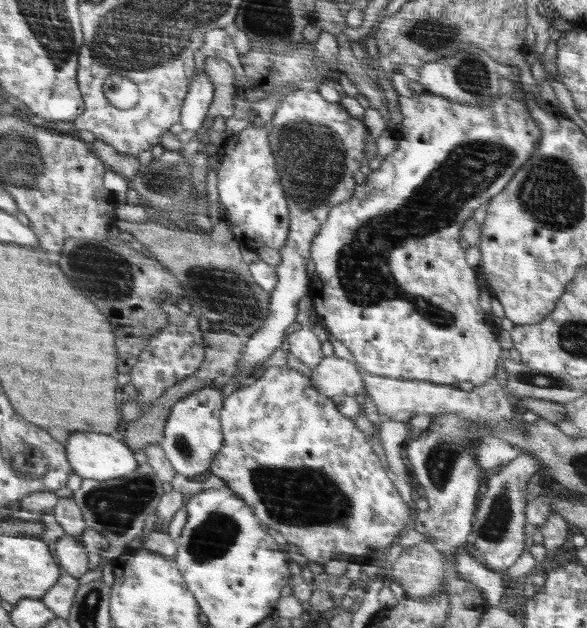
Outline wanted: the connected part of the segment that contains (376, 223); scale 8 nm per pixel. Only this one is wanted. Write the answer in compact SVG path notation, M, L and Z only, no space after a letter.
M519 81L514 82L516 91L511 94L499 93L499 97L493 98L490 105L478 107L478 105L462 105L445 98L445 96L423 92L413 98L398 96L399 111L403 115L402 127L397 134L397 147L386 155L379 169L367 175L365 183L359 185L359 189L347 202L339 203L330 211L327 221L322 225L317 236L311 244L310 258L315 263L315 275L317 279L311 281L311 287L318 294L308 295L312 303L312 315L330 335L340 341L353 355L354 364L362 368L366 373L375 376L391 377L394 379L425 381L447 386L455 386L461 381L469 381L474 386L487 384L494 376L497 369L497 361L503 355L503 349L499 347L499 341L493 333L493 325L487 321L485 311L479 307L479 289L475 281L473 269L465 263L465 251L457 245L459 243L459 227L447 227L449 223L461 223L471 213L493 199L497 194L501 194L509 182L518 173L523 163L534 155L535 149L542 139L542 128L535 122L535 117L531 115L531 108L527 109L523 101L521 89L517 89Z

